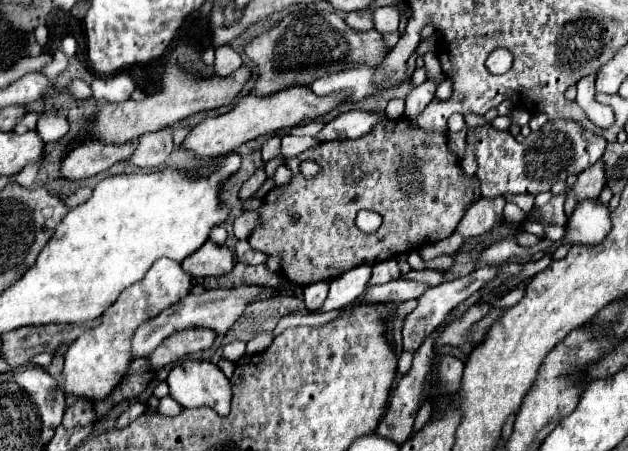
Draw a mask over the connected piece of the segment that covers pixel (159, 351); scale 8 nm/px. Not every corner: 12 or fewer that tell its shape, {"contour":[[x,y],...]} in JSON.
{"contour":[[184,330],[162,342],[146,358],[152,372],[208,350],[212,330]]}

